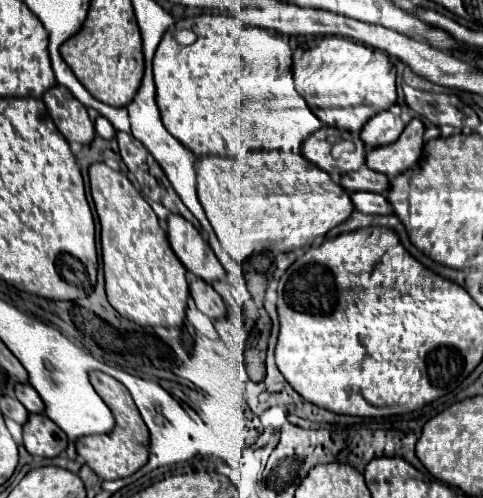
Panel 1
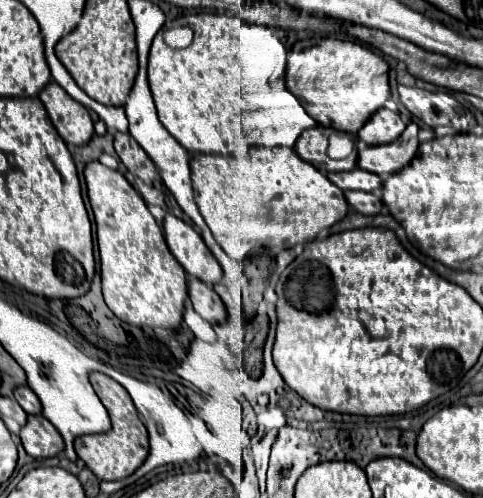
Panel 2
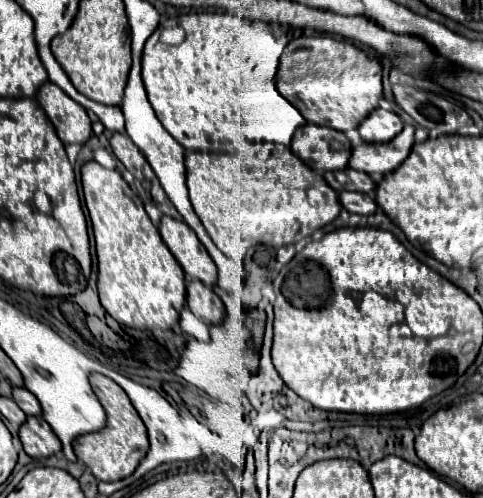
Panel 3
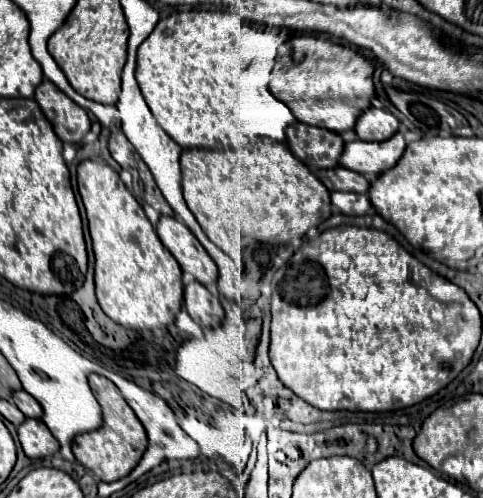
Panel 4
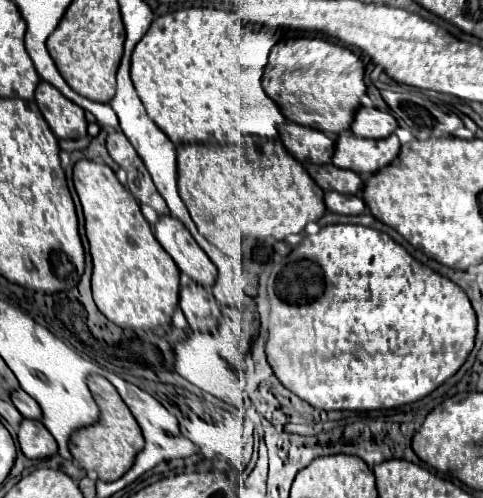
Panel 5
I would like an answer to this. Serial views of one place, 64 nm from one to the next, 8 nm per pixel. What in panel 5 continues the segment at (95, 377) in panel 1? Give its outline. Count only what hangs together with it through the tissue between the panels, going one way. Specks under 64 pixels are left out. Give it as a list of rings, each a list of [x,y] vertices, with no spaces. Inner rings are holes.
[[[98,374],[88,376],[88,388],[90,388],[96,404],[100,406],[100,420],[96,424],[92,424],[88,428],[80,428],[72,434],[70,452],[84,470],[96,470],[100,480],[112,482],[112,480],[118,480],[120,476],[124,476],[132,468],[138,452],[144,448],[144,434],[142,434],[142,428],[138,426],[136,418],[130,414],[128,406],[116,392],[116,388],[104,376],[98,376]]]

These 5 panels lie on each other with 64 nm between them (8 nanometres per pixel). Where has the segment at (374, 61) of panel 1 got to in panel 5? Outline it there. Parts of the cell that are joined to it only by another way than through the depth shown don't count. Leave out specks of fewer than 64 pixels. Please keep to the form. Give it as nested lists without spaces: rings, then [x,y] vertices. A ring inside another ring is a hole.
[[[322,38],[278,42],[266,66],[264,90],[282,108],[290,122],[338,134],[352,126],[354,112],[366,96],[366,64],[346,46]]]

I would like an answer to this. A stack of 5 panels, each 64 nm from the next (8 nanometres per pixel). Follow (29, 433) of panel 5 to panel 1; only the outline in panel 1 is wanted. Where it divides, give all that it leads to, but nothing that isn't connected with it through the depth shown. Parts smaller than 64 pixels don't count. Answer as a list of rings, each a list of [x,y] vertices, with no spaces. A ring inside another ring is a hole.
[[[30,414],[24,424],[24,446],[32,456],[54,458],[66,450],[66,436],[46,414]]]

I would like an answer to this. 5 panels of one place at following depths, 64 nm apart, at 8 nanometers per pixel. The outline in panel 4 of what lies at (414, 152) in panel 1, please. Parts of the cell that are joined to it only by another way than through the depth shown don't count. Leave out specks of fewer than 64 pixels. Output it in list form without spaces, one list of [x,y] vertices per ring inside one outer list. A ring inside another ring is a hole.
[[[398,132],[390,140],[384,140],[384,144],[368,144],[364,140],[346,142],[340,166],[368,176],[376,176],[386,172],[388,168],[394,168],[404,154],[404,148],[406,140],[402,132]]]

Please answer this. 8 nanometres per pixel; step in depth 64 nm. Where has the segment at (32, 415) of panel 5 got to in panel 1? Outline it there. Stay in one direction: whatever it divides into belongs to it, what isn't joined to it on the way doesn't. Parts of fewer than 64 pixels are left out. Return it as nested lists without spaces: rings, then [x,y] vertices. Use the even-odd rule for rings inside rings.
[[[16,384],[16,398],[24,404],[24,408],[28,412],[34,412],[34,414],[44,412],[44,402],[42,402],[40,394],[30,384]]]

